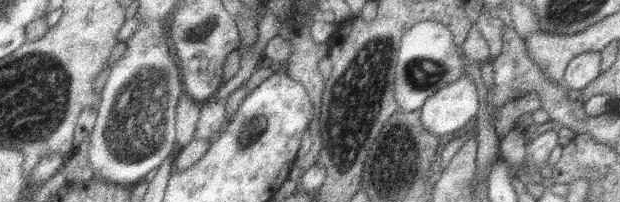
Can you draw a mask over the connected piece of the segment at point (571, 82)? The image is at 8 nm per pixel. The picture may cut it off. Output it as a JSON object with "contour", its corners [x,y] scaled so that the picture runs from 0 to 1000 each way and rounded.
{"contour":[[[937,257],[915,317],[911,366],[908,366],[908,416],[918,446],[934,446],[937,455],[969,356],[973,356],[969,257]]]}

